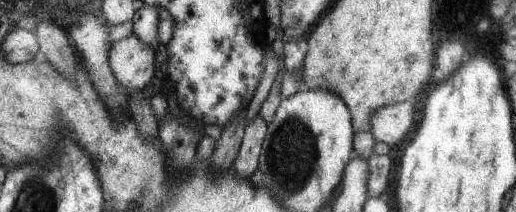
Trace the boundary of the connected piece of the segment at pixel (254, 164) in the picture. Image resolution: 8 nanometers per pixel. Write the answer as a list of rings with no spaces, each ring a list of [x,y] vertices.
[[[258,116],[246,125],[239,148],[239,155],[233,163],[233,169],[239,177],[249,177],[258,170],[260,151],[266,136],[268,123]]]

